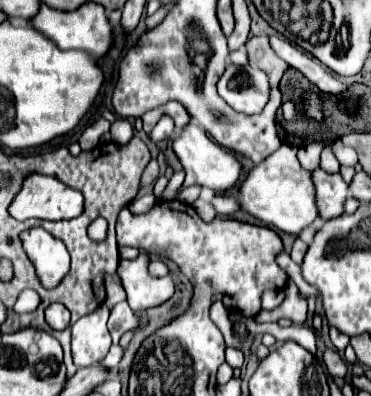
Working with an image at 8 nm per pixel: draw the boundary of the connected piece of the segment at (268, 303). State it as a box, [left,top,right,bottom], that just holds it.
[262,291,284,309]

